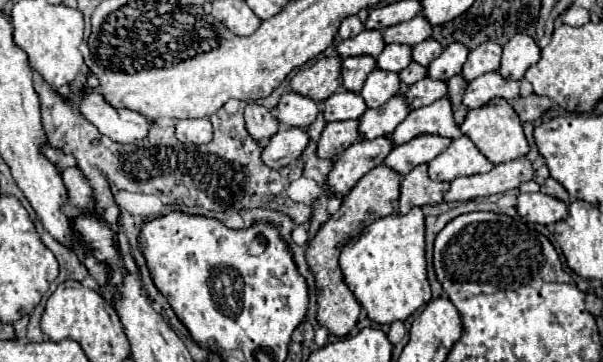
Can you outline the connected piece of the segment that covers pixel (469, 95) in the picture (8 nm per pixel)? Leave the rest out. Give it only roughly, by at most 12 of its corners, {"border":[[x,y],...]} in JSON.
{"border":[[497,71],[469,83],[463,103],[483,107],[495,97],[513,103],[521,81]]}

